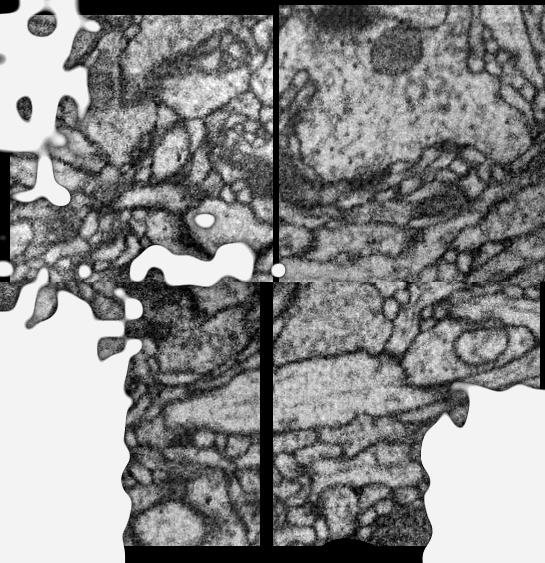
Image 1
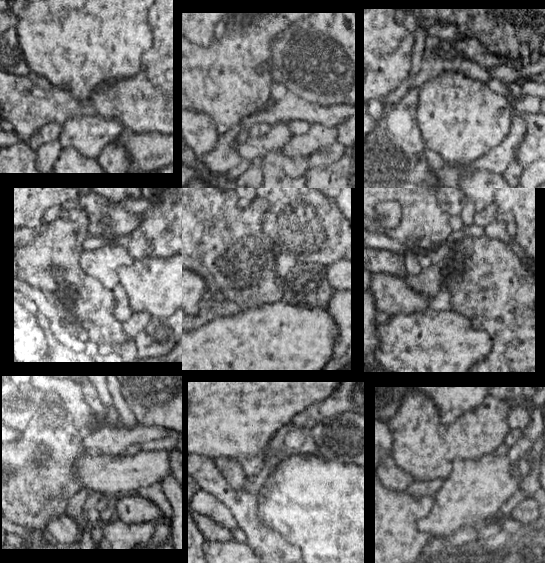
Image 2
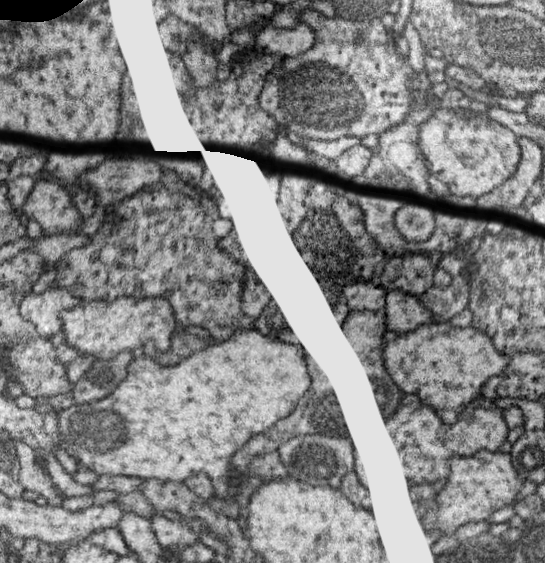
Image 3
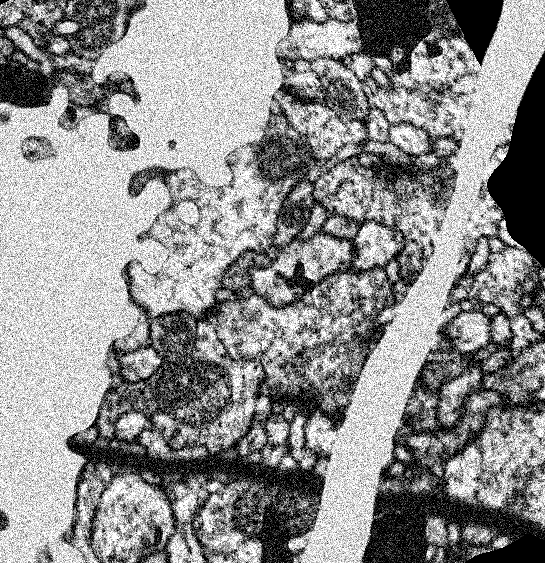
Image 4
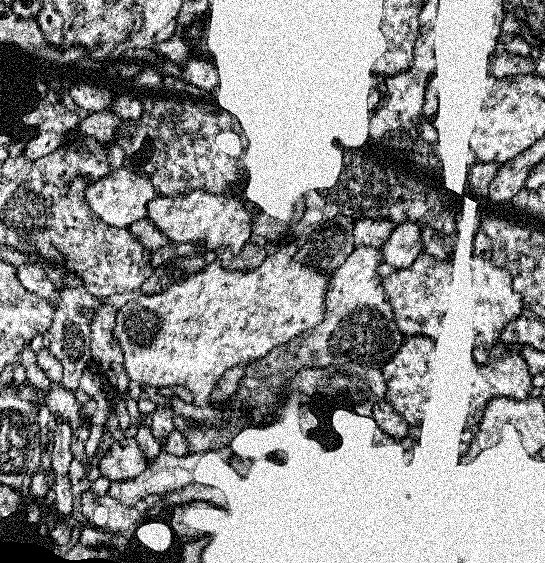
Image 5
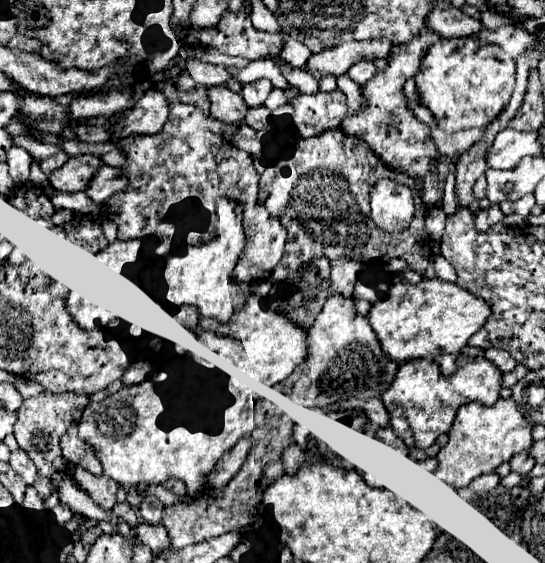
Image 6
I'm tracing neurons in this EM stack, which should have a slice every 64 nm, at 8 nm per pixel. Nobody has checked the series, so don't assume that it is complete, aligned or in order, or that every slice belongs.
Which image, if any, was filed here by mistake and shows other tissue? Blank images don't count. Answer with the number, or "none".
1

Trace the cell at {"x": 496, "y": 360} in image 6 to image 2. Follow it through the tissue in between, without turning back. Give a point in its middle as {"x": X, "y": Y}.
{"x": 520, "y": 419}

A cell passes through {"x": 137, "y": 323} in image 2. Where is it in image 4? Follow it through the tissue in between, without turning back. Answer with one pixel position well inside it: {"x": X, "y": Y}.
{"x": 318, "y": 214}

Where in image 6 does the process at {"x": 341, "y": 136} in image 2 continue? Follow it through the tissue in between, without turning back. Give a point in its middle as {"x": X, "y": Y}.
{"x": 362, "y": 72}

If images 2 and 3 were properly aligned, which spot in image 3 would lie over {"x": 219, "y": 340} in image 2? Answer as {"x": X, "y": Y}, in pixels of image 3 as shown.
{"x": 191, "y": 376}

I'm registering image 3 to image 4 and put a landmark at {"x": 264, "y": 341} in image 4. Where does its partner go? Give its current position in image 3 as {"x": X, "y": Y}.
{"x": 196, "y": 269}

